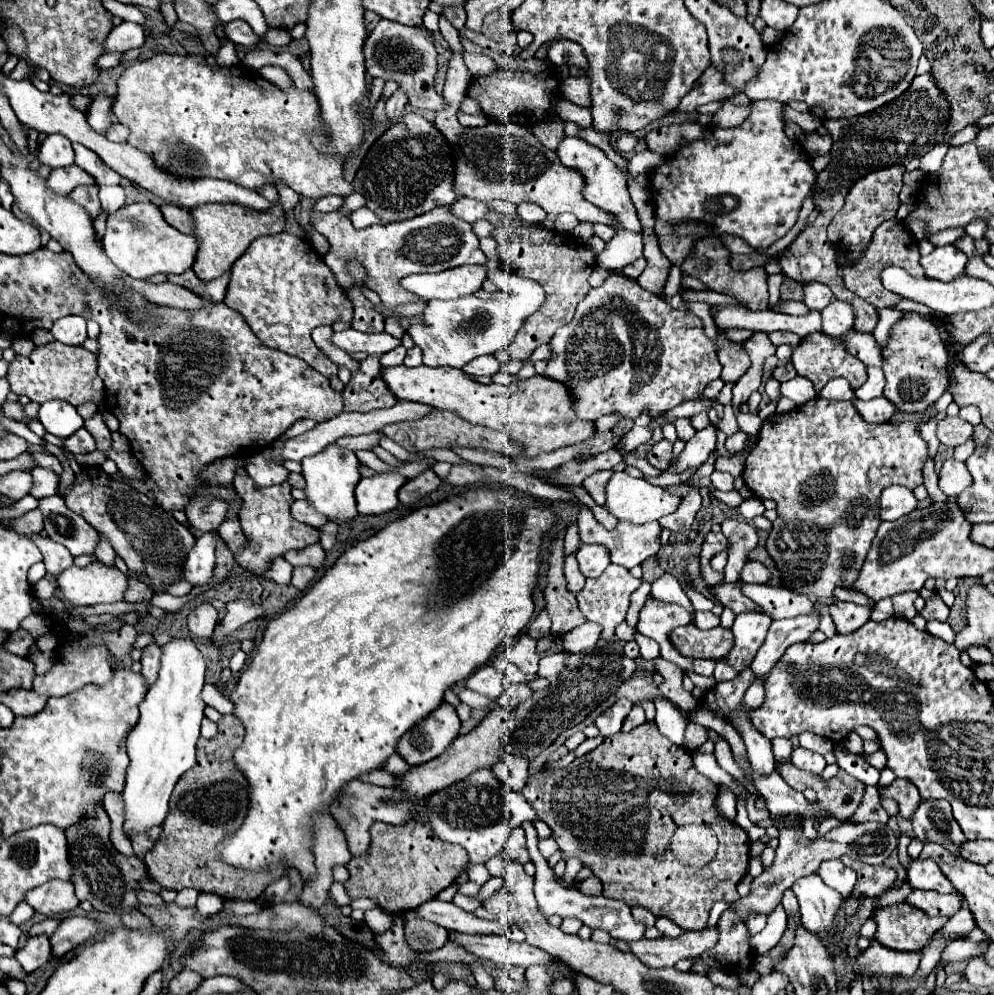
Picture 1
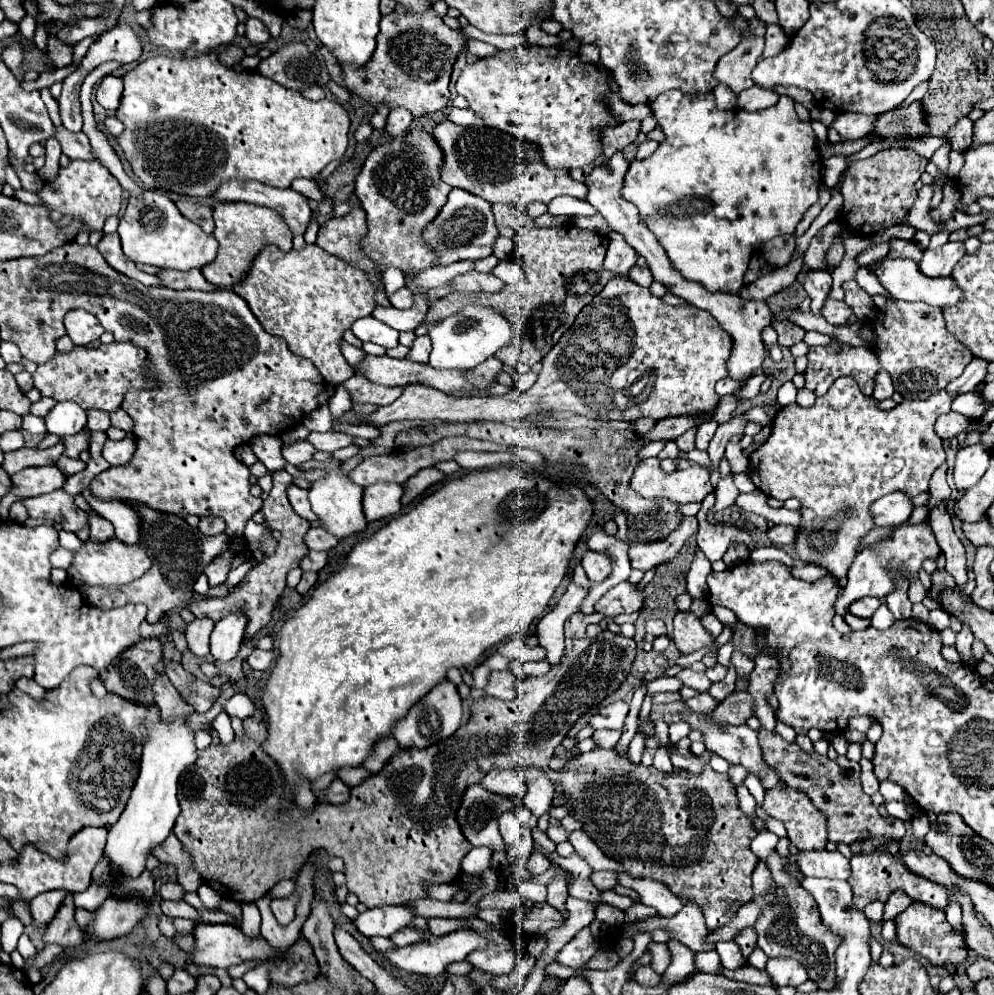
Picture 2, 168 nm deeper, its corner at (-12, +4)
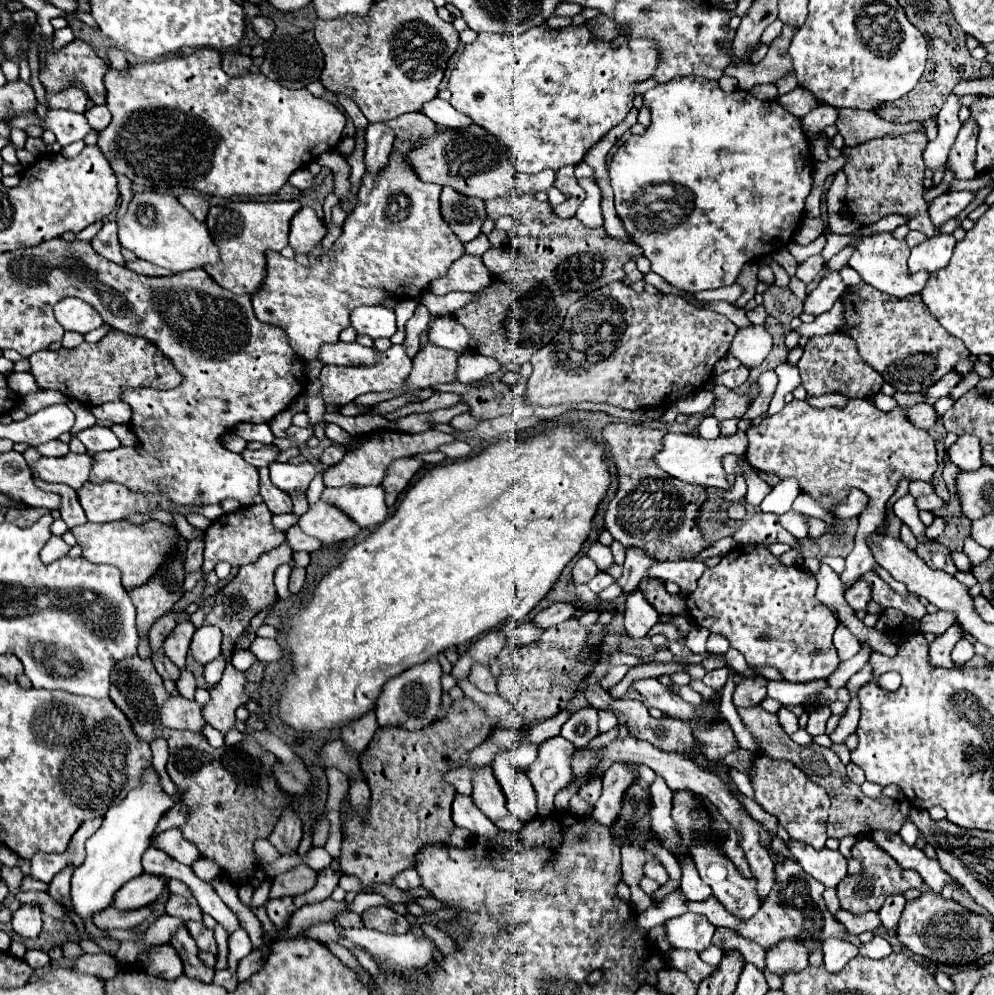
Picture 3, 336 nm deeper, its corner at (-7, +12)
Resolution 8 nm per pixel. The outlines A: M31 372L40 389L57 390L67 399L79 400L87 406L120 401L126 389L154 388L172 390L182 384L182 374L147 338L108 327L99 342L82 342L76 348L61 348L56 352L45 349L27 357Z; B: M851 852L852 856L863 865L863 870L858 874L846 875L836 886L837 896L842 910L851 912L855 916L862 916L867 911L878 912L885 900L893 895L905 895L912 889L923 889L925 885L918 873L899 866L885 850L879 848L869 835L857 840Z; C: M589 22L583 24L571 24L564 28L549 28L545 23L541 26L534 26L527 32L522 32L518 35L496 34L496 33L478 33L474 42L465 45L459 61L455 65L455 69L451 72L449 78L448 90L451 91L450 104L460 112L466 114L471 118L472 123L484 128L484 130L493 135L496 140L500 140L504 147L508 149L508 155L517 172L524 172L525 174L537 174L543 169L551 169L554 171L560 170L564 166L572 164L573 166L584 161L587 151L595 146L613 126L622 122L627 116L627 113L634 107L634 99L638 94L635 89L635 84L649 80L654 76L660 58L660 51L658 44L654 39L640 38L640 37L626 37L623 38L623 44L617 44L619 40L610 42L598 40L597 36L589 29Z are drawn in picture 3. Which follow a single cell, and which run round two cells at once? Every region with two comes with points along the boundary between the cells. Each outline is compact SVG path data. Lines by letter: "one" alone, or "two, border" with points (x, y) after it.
A: one
B: one
C: one

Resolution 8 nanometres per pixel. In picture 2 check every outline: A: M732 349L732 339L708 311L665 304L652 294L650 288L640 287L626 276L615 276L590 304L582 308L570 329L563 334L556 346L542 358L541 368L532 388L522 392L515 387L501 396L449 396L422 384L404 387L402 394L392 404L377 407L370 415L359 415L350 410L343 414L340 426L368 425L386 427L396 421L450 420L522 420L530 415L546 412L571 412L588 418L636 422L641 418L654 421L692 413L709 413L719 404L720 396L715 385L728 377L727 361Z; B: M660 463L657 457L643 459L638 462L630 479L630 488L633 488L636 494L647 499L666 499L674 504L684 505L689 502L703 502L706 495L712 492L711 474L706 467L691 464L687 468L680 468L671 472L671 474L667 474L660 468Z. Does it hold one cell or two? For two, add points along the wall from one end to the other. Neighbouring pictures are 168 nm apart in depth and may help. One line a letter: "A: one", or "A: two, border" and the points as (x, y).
A: one
B: one

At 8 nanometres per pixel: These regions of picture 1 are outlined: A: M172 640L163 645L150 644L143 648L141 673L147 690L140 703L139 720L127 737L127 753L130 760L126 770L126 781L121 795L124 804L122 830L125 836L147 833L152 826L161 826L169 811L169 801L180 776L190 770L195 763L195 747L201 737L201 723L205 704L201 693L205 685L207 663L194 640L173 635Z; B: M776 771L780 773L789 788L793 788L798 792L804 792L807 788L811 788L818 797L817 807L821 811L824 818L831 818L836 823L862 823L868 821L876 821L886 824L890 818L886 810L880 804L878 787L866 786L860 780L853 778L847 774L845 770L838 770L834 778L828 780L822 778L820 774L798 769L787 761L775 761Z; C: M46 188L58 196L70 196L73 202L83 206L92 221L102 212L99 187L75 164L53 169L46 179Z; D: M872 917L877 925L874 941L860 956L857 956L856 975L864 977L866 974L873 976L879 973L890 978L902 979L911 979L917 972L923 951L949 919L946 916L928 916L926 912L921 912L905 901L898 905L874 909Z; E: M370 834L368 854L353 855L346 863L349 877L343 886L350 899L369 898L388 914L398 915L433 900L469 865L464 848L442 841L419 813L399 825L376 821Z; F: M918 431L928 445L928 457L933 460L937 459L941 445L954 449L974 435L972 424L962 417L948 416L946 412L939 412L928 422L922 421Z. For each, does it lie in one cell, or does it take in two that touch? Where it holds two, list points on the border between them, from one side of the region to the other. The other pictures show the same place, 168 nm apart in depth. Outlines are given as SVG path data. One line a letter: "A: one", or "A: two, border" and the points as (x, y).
A: two, border (161, 647), (158, 675), (155, 682), (149, 688)
B: two, border (866, 786), (861, 801), (850, 818), (851, 820)
C: two, border (94, 185), (78, 185), (70, 195)
D: two, border (874, 940), (898, 951), (922, 951)
E: one
F: two, border (947, 416), (937, 423), (935, 430), (935, 435), (940, 445)

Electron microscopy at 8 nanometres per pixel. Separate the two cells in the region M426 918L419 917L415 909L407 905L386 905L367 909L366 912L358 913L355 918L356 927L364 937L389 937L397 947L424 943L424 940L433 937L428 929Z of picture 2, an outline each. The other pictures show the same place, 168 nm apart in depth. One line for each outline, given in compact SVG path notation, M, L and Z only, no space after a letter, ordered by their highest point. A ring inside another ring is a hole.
M386 905L358 913L354 921L364 937L390 937L416 917L419 915L411 906Z
M423 917L412 919L412 922L407 924L406 928L399 929L396 934L390 936L390 940L392 940L392 943L396 944L397 947L424 943L424 940L433 937L432 932L428 929L426 920L427 919Z

